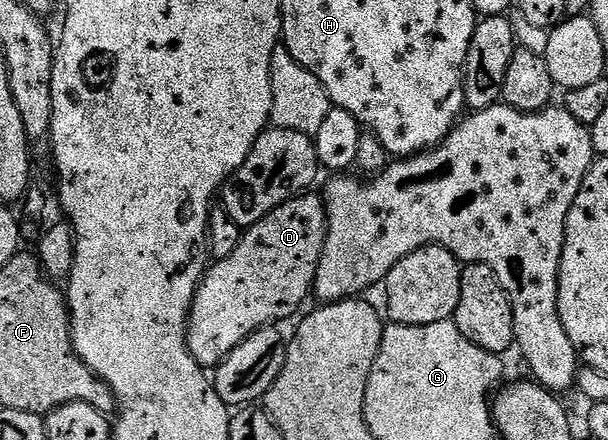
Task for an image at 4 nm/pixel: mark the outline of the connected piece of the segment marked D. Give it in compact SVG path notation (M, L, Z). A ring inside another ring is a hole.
M302 194L283 202L275 210L268 212L259 222L255 222L241 234L235 254L210 263L201 284L193 296L189 311L189 321L185 324L185 341L195 362L206 370L216 369L253 332L268 328L273 320L285 320L301 308L305 299L310 299L319 258L325 245L325 202L320 195Z

